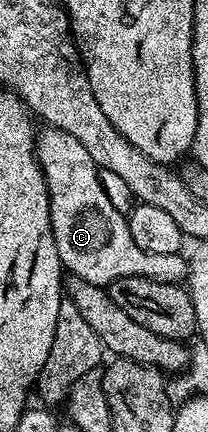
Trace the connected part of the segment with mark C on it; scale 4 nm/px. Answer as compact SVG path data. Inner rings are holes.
M52 127L44 130L34 138L33 148L47 185L51 237L64 270L70 276L104 287L117 279L141 276L182 282L187 276L187 263L179 253L154 257L133 243L126 216L109 203L105 187L101 187L100 168L91 164L89 151L65 131Z

